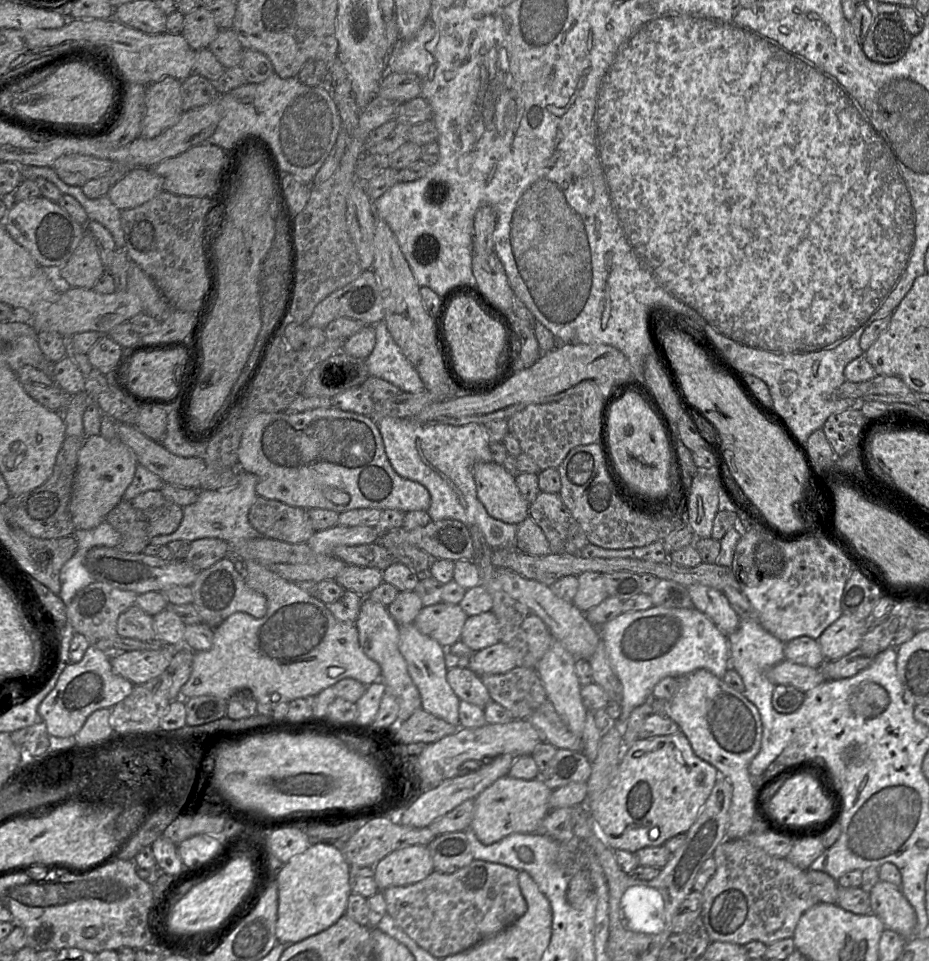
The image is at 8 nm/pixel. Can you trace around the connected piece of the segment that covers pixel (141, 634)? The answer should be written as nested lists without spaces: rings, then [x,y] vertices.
[[[134,605],[119,616],[117,633],[124,638],[144,642],[154,641],[156,636],[153,628],[153,616]]]

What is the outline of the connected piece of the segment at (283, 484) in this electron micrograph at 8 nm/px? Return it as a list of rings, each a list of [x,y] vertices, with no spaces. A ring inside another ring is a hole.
[[[333,407],[303,412],[262,412],[245,427],[238,448],[239,468],[258,477],[258,496],[306,510],[323,509],[338,514],[354,509],[398,510],[404,513],[426,511],[431,497],[421,484],[401,477],[392,467],[377,422],[370,416],[346,412]],[[324,488],[336,488],[350,496],[346,505],[336,505],[323,495]]]

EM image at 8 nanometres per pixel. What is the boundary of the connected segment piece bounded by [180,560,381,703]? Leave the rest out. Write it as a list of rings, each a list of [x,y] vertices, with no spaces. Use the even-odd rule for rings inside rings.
[[[246,560],[244,563],[246,566],[246,584],[254,591],[266,597],[267,612],[261,618],[255,618],[245,612],[236,612],[214,628],[212,647],[207,651],[194,652],[193,654],[192,672],[188,681],[180,690],[181,698],[212,695],[228,701],[235,694],[237,698],[254,698],[256,702],[270,703],[272,700],[285,700],[289,703],[297,698],[316,696],[322,690],[333,686],[335,683],[344,678],[355,679],[365,686],[370,685],[381,678],[381,668],[379,664],[367,657],[361,649],[359,634],[355,624],[337,620],[329,611],[328,606],[322,603],[314,594],[300,587],[299,584],[280,577],[255,561]]]

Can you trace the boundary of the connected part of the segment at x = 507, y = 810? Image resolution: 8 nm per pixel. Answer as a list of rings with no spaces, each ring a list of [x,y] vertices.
[[[503,776],[475,798],[470,828],[484,845],[491,845],[513,833],[535,833],[550,812],[552,790],[538,777],[532,780]]]

